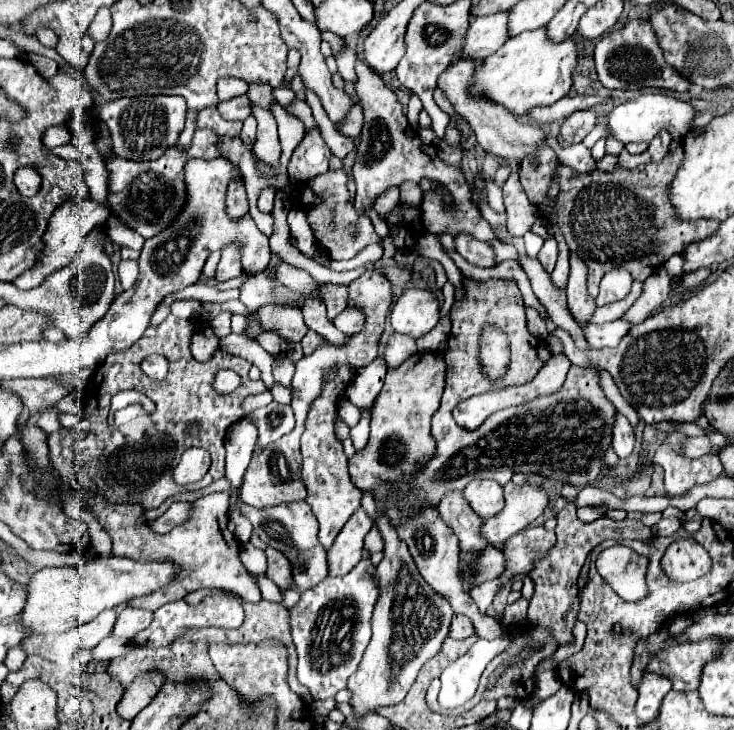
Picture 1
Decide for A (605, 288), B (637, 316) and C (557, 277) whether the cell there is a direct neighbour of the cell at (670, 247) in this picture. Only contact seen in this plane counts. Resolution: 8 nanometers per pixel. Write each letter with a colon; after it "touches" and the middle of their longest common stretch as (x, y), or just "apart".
A: touches (609, 271)
B: touches (651, 272)
C: touches (563, 238)

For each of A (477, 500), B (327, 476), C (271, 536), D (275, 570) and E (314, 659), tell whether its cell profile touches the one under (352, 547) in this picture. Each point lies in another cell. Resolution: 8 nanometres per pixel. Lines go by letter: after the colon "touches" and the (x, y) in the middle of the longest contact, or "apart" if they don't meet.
A: apart
B: touches (342, 527)
C: touches (327, 563)
D: apart
E: touches (351, 569)

